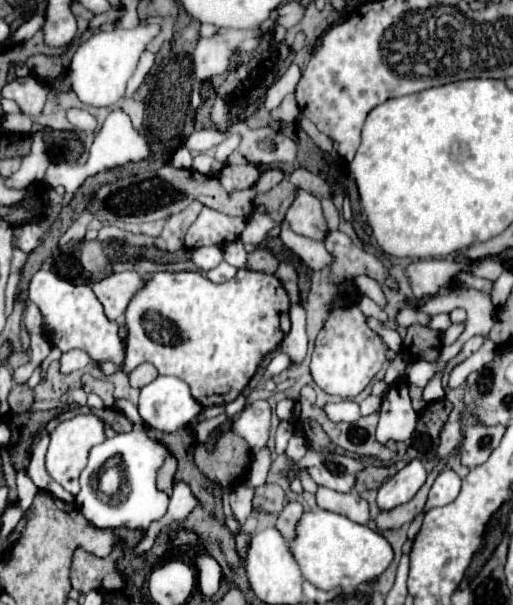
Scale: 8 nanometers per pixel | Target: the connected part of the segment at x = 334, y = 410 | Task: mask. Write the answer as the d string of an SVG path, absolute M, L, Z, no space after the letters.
M345 399L345 401L339 401L339 403L327 403L323 407L323 411L335 423L353 423L353 421L357 421L361 417L359 405L355 401L351 401L351 399Z

